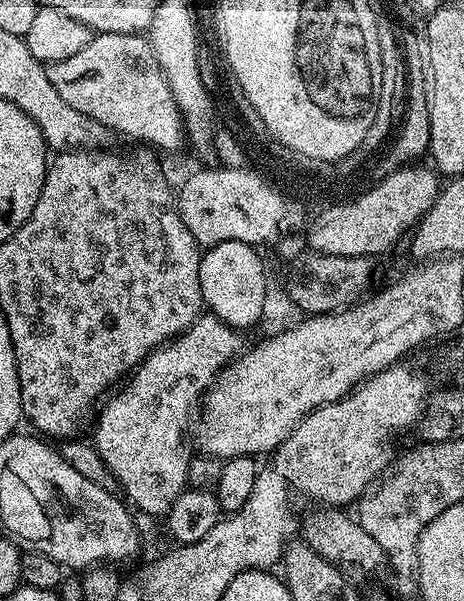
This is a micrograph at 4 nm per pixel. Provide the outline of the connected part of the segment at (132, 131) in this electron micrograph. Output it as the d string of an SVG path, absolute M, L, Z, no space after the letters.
M108 31L92 34L89 45L85 45L81 53L73 53L73 57L65 57L65 61L50 64L47 67L47 76L49 81L53 81L53 89L57 89L61 101L73 105L77 113L95 119L102 127L112 132L120 131L123 135L140 139L143 142L140 144L159 153L175 151L185 143L185 128L181 113L177 109L177 101L173 101L169 81L165 81L161 65L153 53L150 38L146 34L130 35Z

